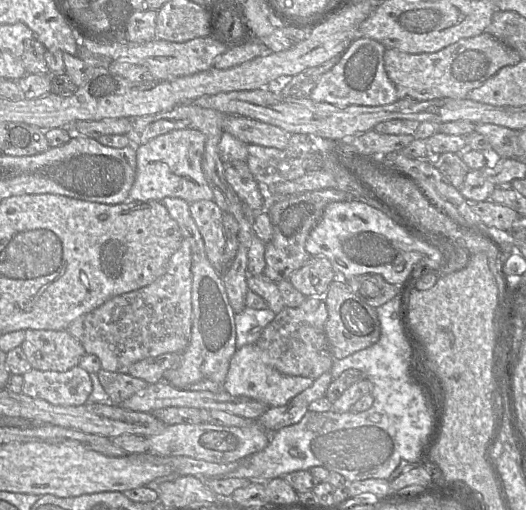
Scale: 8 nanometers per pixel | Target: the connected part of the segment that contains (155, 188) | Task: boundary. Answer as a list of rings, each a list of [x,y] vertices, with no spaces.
[[[181,129],[160,135],[136,147],[136,176],[129,192],[129,200],[161,201],[166,197],[180,198],[188,203],[214,200],[202,169],[205,143],[206,136],[201,131]]]

